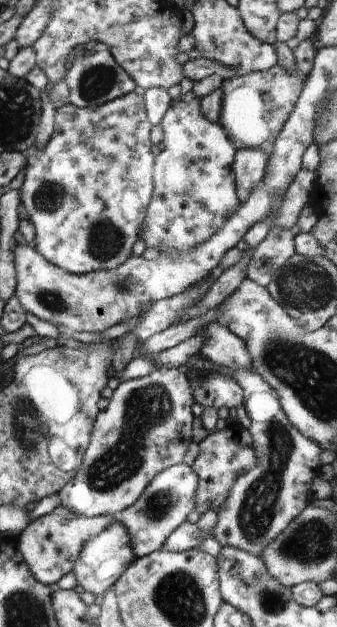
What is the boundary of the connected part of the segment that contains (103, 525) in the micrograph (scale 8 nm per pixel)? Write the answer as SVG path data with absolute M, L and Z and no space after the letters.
M58 506L52 513L34 518L28 527L21 531L17 537L19 548L32 575L40 583L52 587L61 577L72 572L74 562L83 545L99 533L106 531L115 522L118 521L111 513L86 517L71 512L64 506Z

